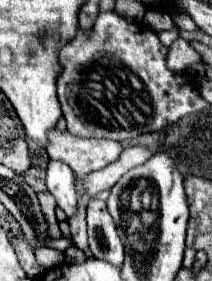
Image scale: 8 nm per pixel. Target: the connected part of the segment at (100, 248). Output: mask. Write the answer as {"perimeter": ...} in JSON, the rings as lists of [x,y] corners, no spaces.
{"perimeter":[[[91,199],[87,205],[87,227],[89,227],[89,247],[99,259],[107,259],[115,265],[123,263],[123,243],[117,235],[117,225],[107,213],[107,203],[101,199]]]}

